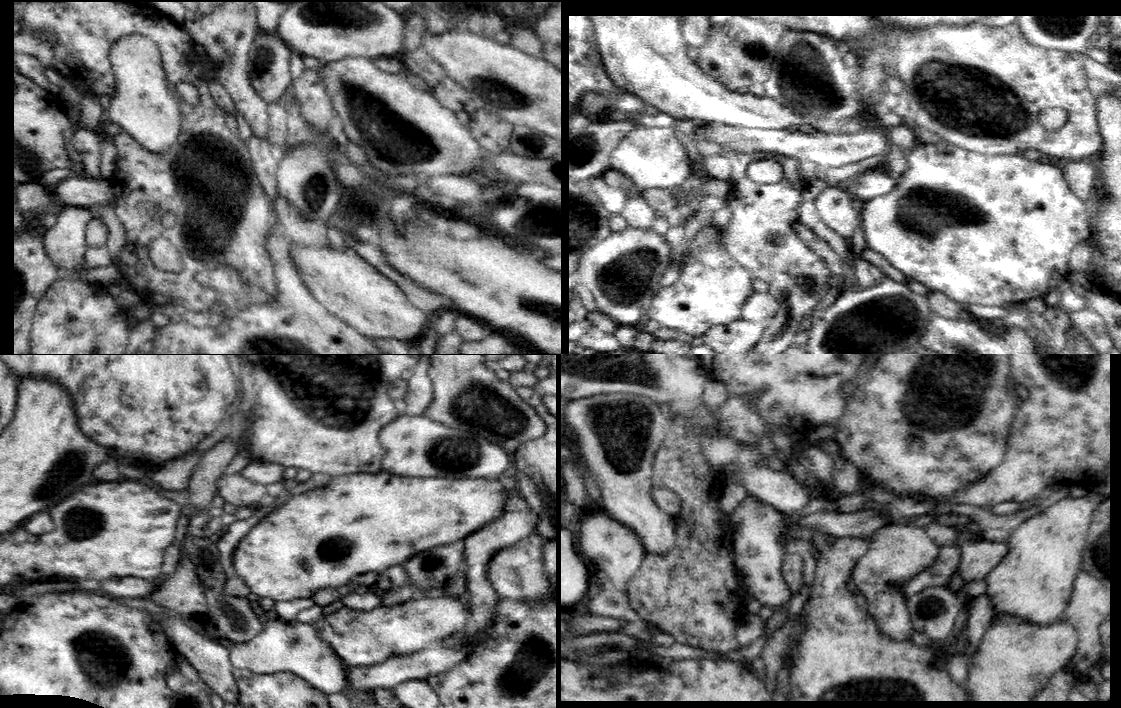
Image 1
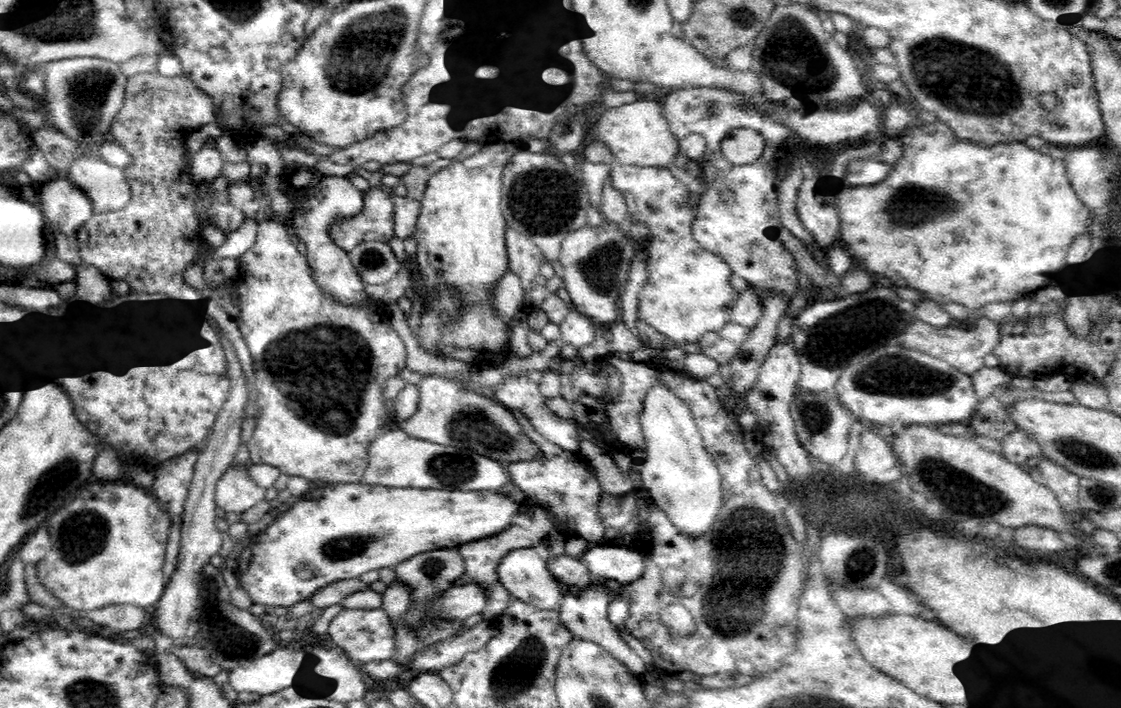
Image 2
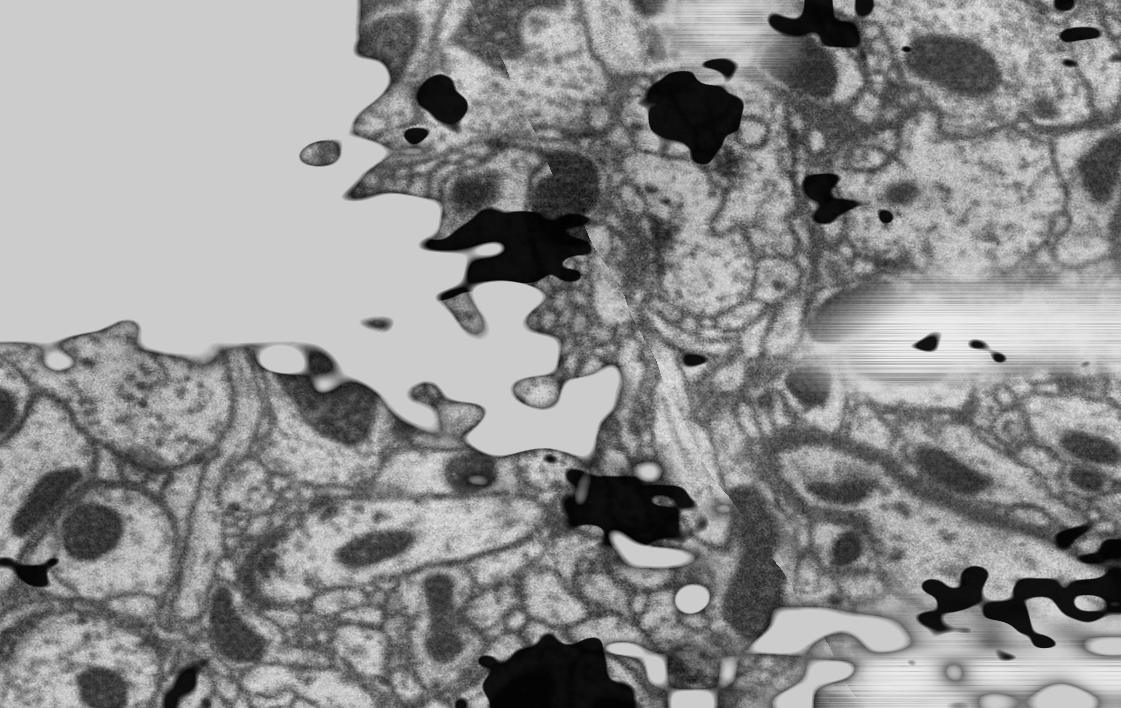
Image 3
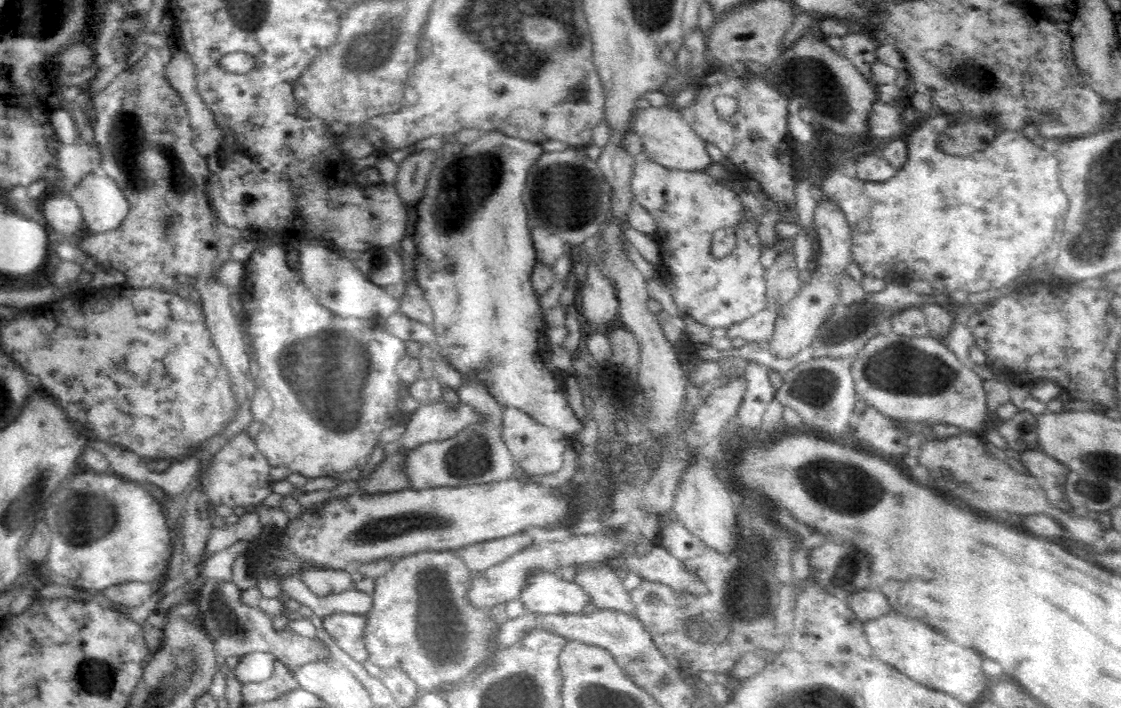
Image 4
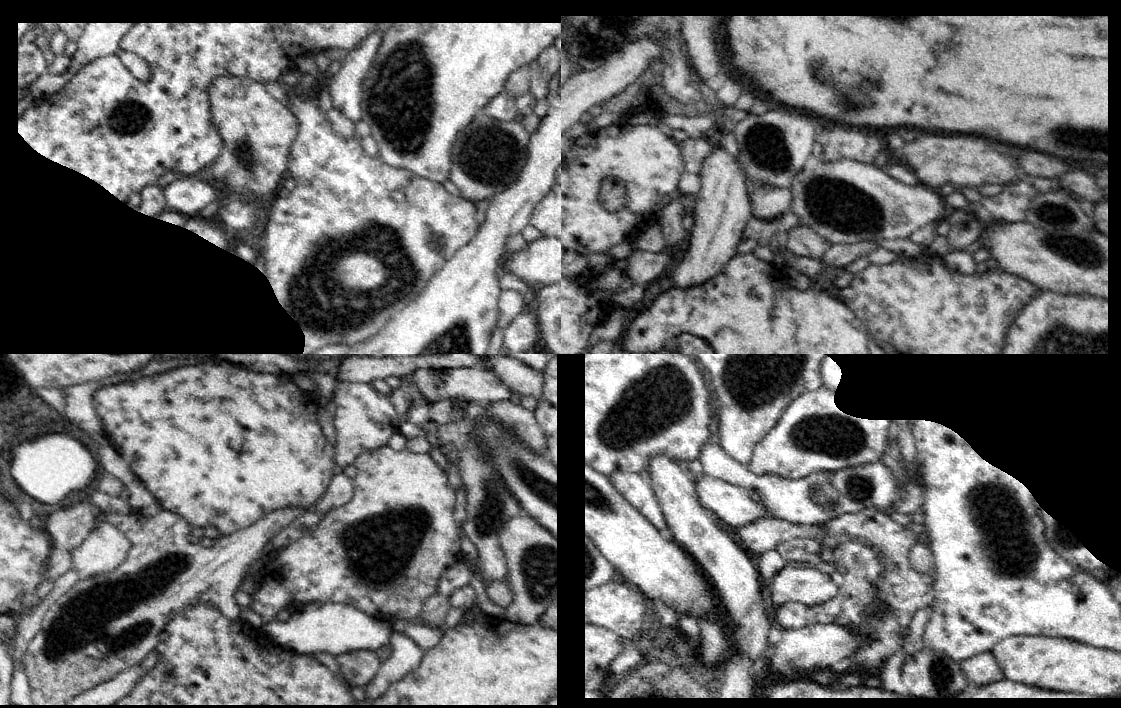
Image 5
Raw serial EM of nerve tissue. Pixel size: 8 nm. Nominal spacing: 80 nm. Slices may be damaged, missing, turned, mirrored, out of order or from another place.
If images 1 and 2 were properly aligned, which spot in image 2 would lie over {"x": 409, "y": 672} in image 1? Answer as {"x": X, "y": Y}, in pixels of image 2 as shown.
{"x": 422, "y": 663}

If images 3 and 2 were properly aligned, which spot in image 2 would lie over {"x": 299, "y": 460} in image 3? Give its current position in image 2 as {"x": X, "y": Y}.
{"x": 288, "y": 455}

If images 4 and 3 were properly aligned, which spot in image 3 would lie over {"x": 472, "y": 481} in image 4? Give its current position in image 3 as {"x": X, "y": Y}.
{"x": 479, "y": 492}

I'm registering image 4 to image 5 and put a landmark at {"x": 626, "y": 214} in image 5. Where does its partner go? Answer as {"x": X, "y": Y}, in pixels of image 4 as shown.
{"x": 742, "y": 240}

